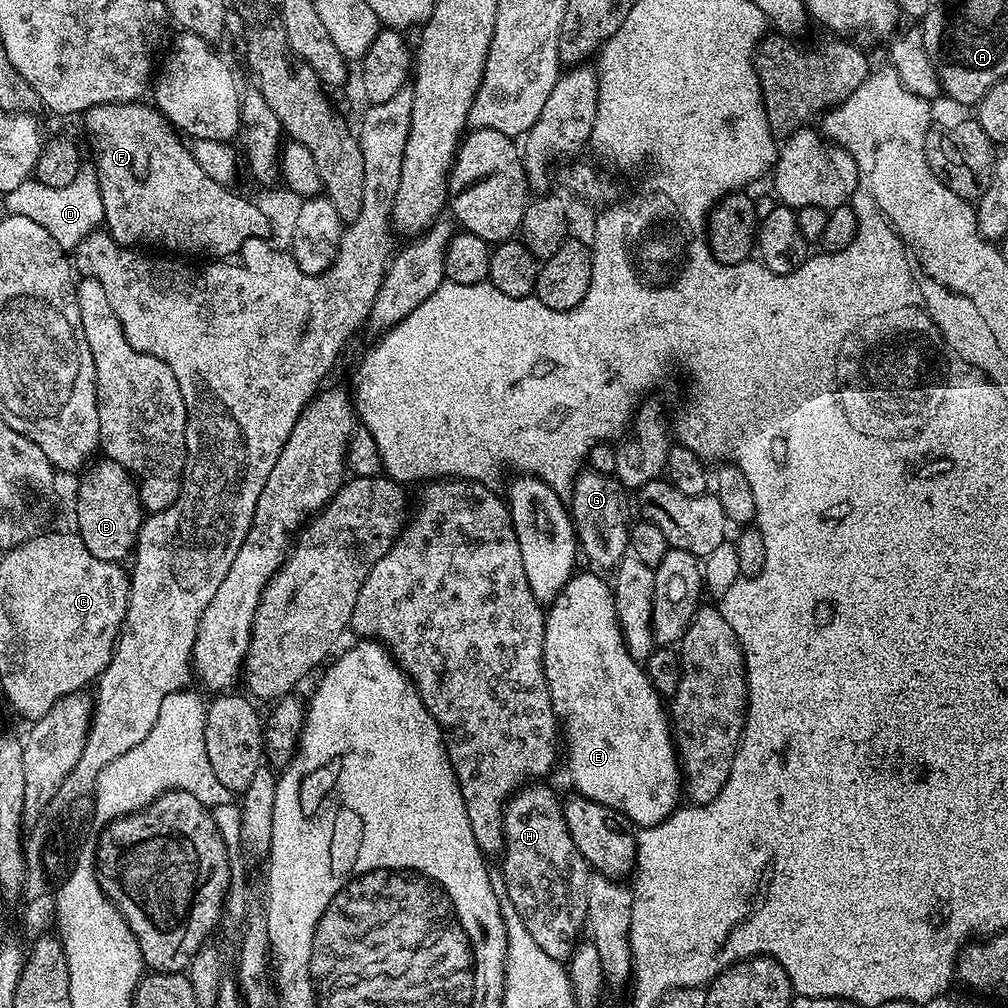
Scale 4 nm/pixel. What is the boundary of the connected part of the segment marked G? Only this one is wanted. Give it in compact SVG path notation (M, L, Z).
M584 470L577 475L572 481L570 489L570 513L572 524L576 531L579 551L589 560L597 569L608 568L615 569L616 563L622 559L629 551L628 546L628 529L630 527L630 519L628 520L628 504L630 508L630 496L623 484L621 484L612 474L603 472L593 472Z

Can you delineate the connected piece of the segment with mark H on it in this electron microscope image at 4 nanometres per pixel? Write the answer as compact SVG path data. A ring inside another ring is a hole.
M544 782L529 783L521 788L520 791L512 793L508 797L508 802L504 806L504 850L500 862L498 871L504 877L506 894L510 898L510 902L514 902L514 910L518 910L518 918L522 918L526 930L530 930L530 938L534 938L534 942L538 942L538 946L542 946L542 950L546 950L546 954L550 954L550 958L561 962L567 961L572 955L576 944L582 939L582 933L588 923L586 918L586 882L590 875L590 869L588 863L582 858L578 846L574 846L574 838L570 838L570 830L566 830L566 818L564 817L564 805L561 797L556 797L555 790L547 788Z

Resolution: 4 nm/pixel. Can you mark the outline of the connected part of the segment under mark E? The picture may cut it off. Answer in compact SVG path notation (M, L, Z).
M577 571L562 586L552 602L547 605L544 617L544 677L548 683L548 692L552 696L552 708L556 712L556 719L562 725L563 739L564 736L568 739L568 772L572 775L573 786L576 787L573 789L579 795L611 808L617 814L623 814L633 825L640 828L649 828L655 824L661 824L671 812L676 811L682 800L682 777L680 774L680 761L676 754L674 733L669 713L666 711L665 701L654 690L647 671L641 667L637 660L630 658L624 635L620 629L620 620L616 616L611 583L605 577L603 580L602 577L595 576L595 574L600 575L595 571L592 572Z

